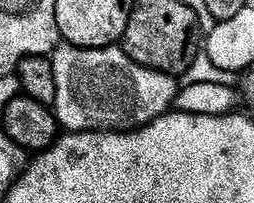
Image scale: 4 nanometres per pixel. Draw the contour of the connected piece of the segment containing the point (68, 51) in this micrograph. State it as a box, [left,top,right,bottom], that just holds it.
[50,43,177,131]

